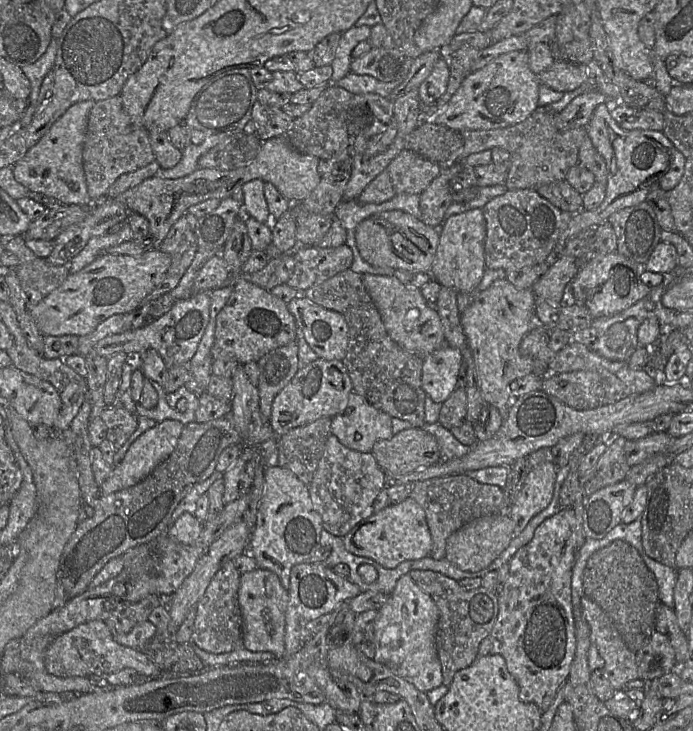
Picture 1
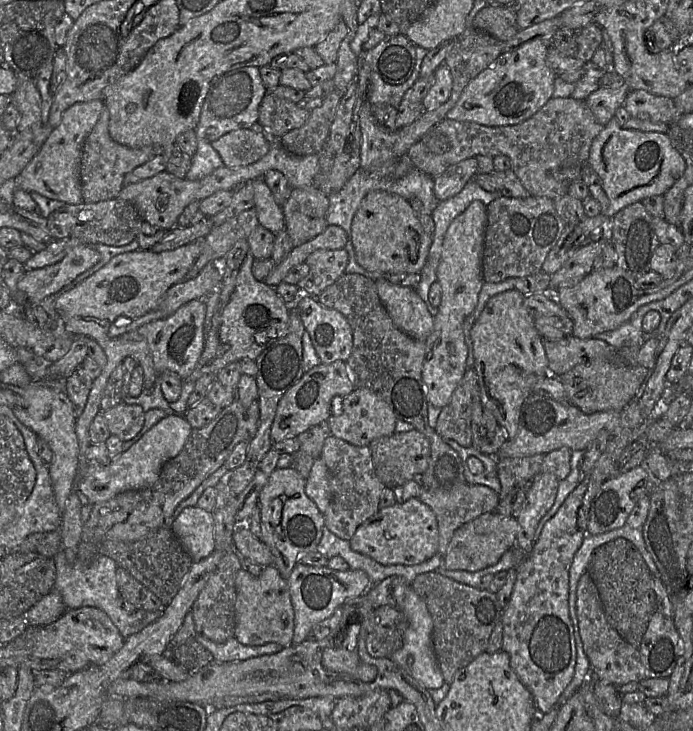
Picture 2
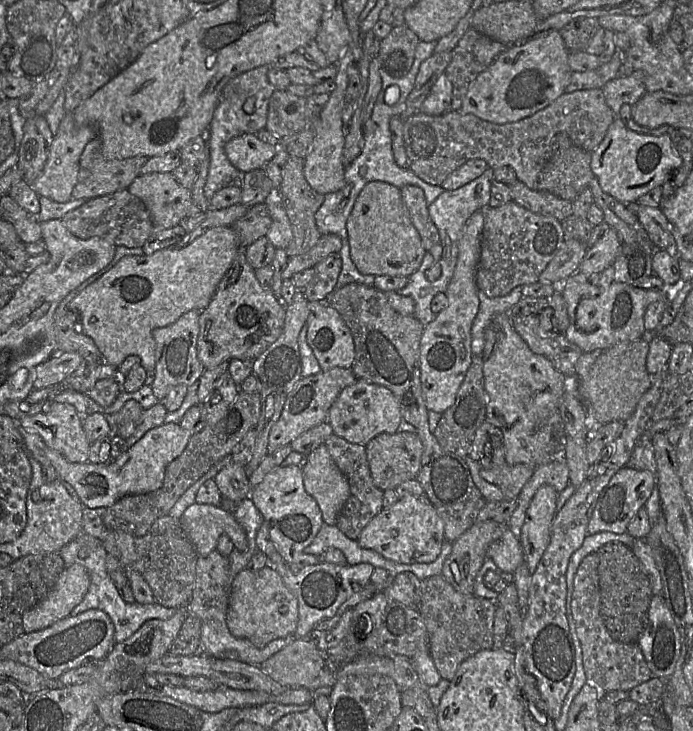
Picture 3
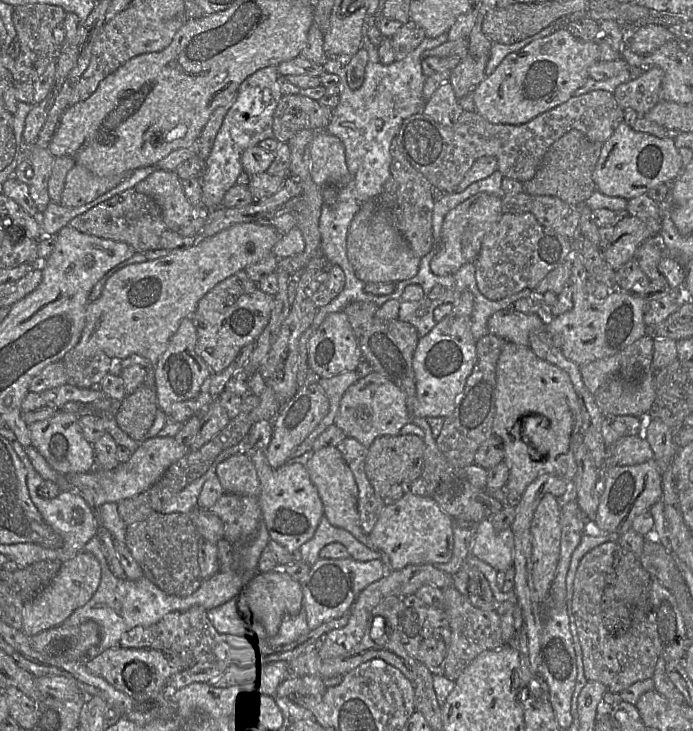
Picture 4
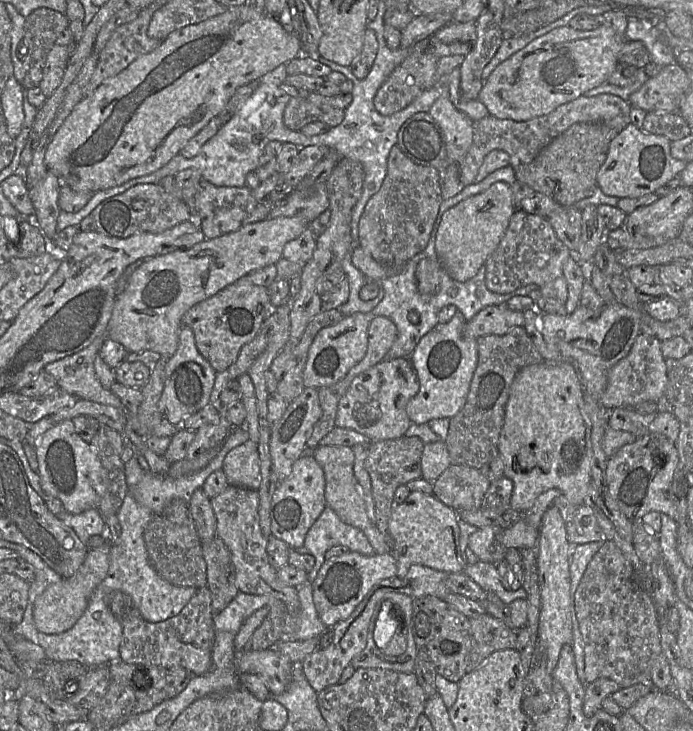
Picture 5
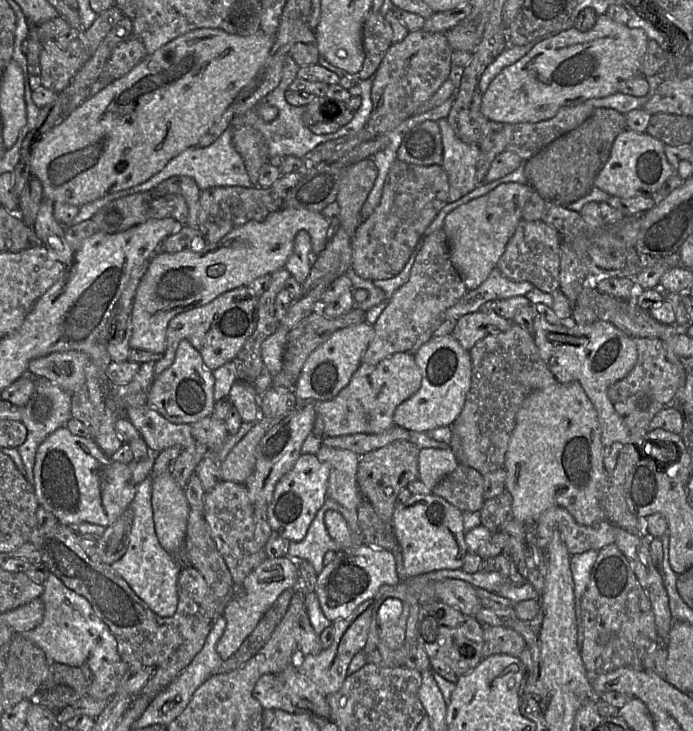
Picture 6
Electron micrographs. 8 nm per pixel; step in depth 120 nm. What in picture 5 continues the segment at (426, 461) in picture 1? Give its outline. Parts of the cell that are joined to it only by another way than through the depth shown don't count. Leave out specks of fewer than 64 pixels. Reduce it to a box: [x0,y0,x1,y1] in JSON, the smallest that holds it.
[366,436,424,552]

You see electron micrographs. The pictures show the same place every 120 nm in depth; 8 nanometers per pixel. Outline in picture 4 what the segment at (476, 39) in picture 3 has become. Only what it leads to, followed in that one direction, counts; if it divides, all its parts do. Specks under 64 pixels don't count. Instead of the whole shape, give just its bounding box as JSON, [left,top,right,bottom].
[449,54,490,99]

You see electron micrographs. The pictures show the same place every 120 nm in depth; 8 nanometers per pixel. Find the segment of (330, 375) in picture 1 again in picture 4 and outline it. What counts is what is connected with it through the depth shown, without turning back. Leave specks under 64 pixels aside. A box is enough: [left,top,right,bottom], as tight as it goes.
[266,383,329,468]

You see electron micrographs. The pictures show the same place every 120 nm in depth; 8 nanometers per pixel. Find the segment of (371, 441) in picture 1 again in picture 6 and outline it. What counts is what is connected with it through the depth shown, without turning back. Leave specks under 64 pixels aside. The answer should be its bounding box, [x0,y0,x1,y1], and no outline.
[312,352,421,436]

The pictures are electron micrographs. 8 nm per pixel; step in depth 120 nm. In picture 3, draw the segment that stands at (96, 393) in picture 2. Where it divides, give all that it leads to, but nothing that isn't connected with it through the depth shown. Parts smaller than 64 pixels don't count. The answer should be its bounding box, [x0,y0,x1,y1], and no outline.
[68,226,241,372]

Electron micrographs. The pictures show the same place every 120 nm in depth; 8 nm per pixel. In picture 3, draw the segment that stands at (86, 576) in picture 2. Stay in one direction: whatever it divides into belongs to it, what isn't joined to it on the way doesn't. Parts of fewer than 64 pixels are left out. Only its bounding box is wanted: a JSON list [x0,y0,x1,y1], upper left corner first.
[59,540,178,643]

